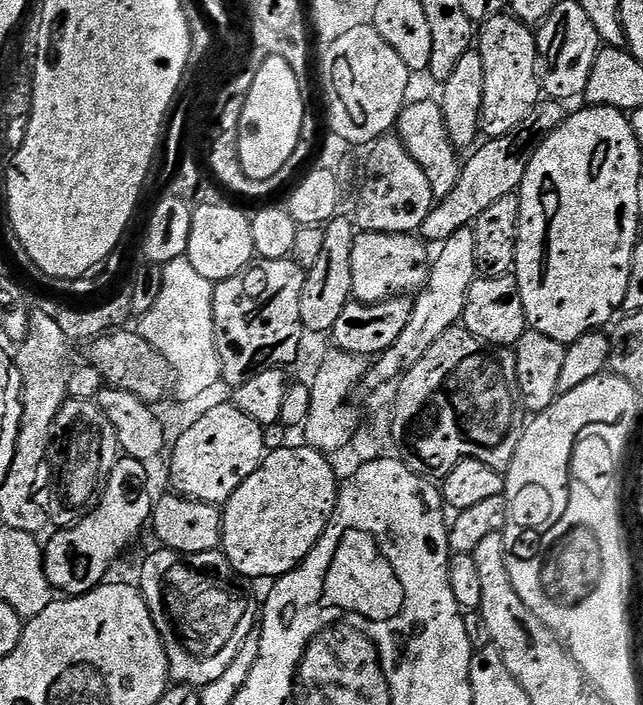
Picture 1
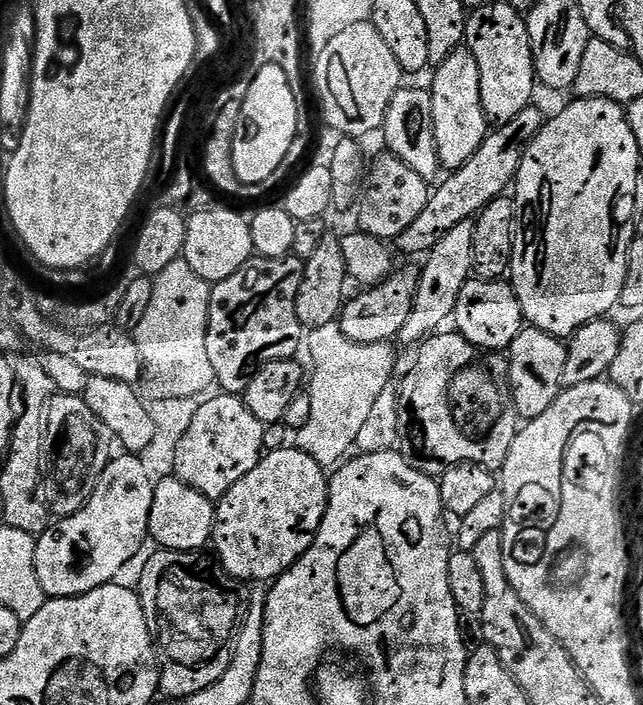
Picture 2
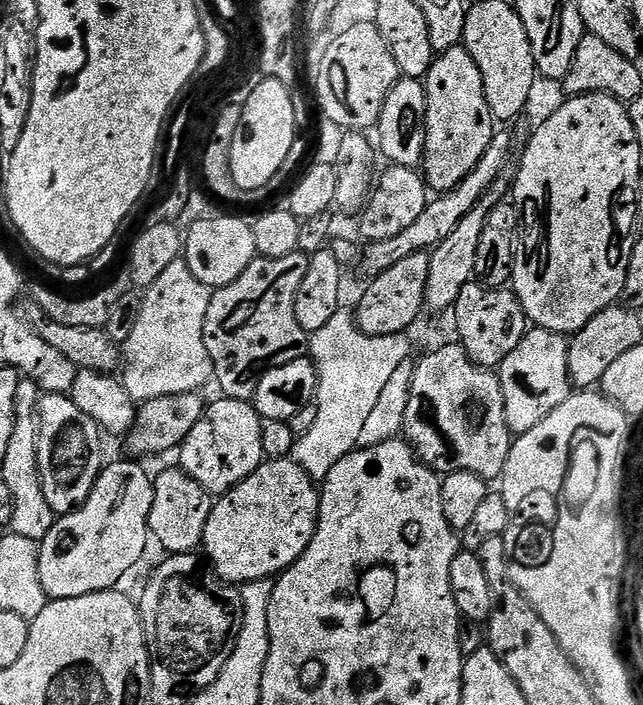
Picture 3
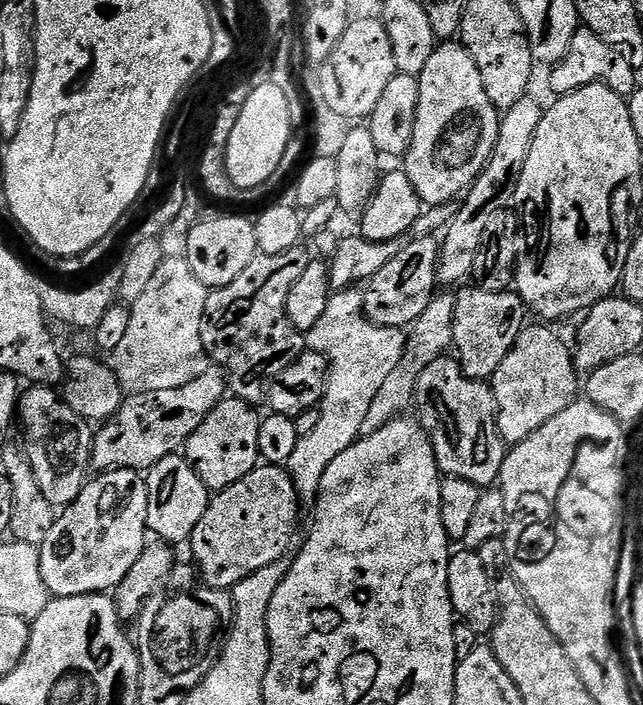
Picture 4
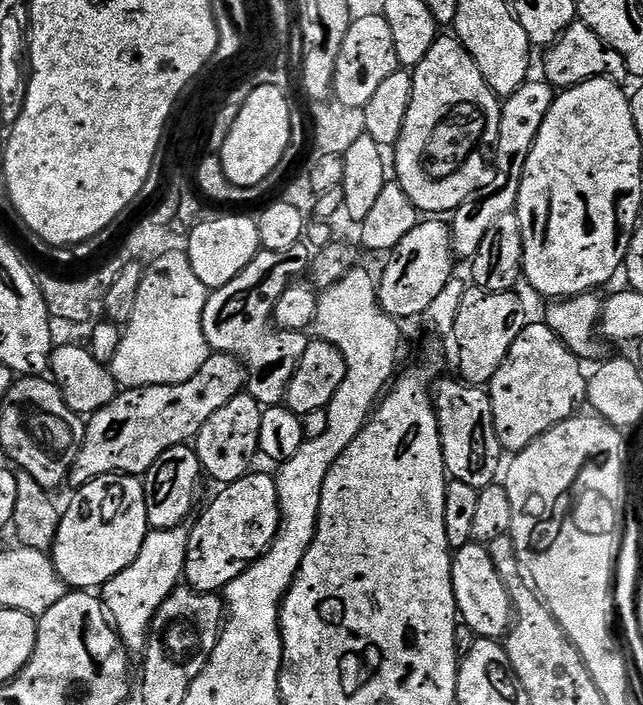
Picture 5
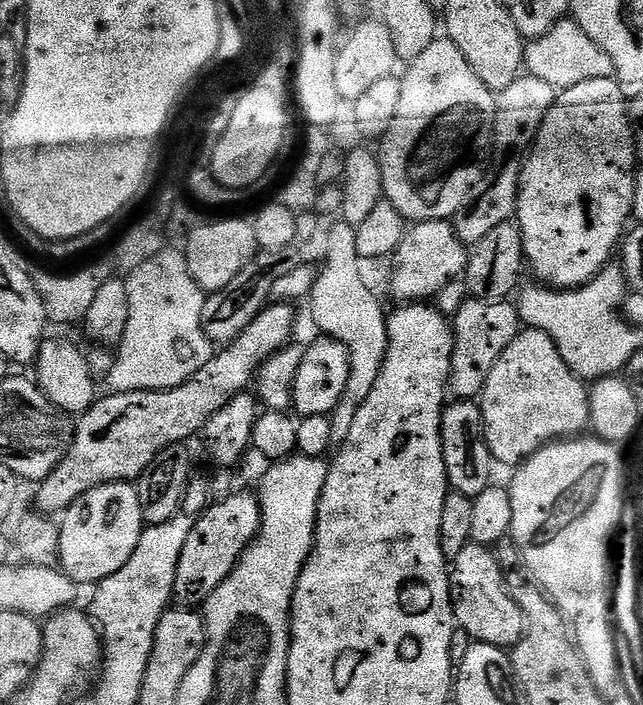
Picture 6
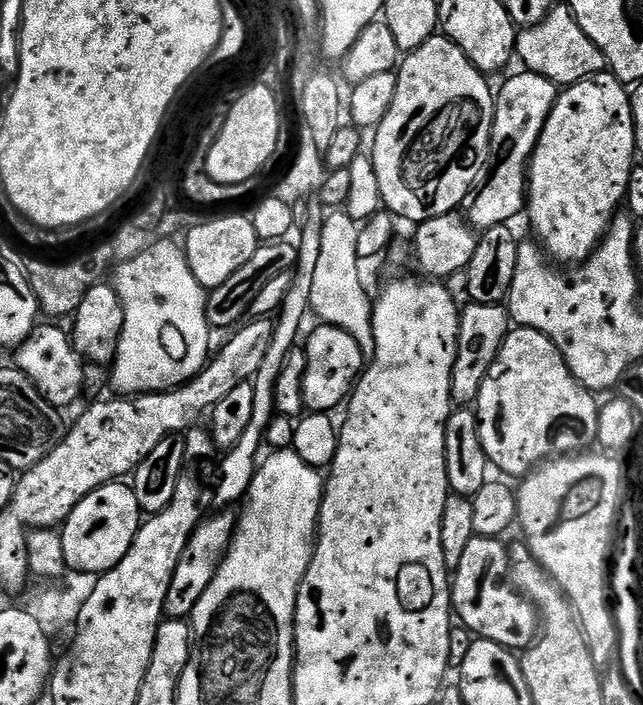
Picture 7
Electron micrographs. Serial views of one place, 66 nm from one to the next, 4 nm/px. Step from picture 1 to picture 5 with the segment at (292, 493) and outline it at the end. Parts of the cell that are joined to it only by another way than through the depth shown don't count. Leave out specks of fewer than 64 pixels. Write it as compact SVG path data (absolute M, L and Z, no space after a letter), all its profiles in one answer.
M253 470L238 482L223 485L219 491L209 502L208 509L195 517L196 525L191 525L188 534L182 580L194 592L219 593L267 552L280 529L275 475Z

